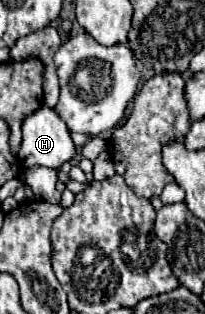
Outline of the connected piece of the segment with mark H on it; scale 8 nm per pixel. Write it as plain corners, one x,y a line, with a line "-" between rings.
41,106
31,116
27,116
23,120
21,130
23,130
23,142
21,142
21,150
17,152
17,158
19,158
21,166
25,166
25,168
45,166
45,168
59,170
63,162
67,162
75,156
75,144
69,136
67,126
59,118
59,114
49,106

